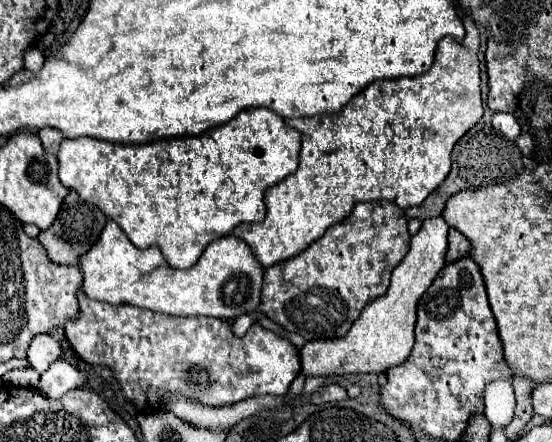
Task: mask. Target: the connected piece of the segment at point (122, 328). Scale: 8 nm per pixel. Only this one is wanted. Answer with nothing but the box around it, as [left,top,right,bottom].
[65,290,301,414]

